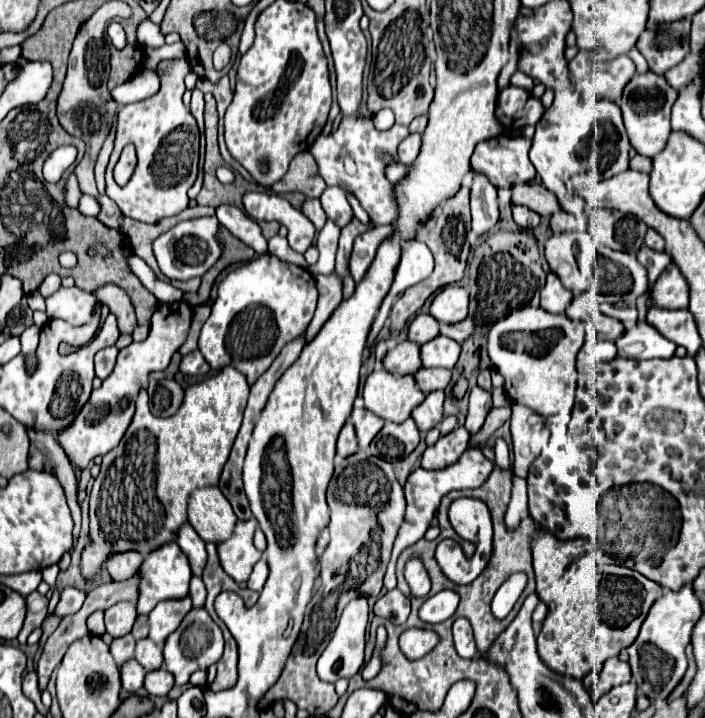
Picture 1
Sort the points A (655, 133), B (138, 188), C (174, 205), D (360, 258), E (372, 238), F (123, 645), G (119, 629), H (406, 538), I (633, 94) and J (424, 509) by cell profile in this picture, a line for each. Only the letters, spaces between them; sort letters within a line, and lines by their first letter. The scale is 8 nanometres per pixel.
A I
B C
D E
F
G
H J

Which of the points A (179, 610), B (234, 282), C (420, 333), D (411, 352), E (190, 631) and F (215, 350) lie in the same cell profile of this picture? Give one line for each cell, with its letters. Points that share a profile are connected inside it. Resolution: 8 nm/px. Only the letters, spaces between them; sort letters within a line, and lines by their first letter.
A
B F
C
D
E

